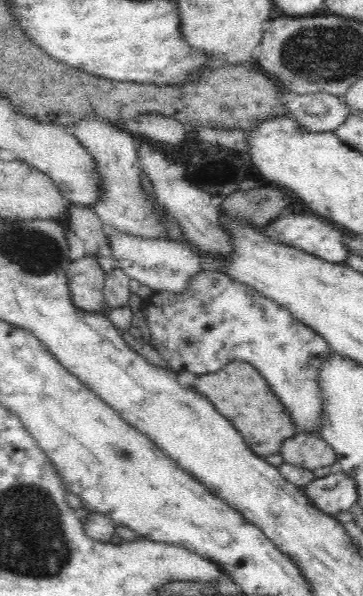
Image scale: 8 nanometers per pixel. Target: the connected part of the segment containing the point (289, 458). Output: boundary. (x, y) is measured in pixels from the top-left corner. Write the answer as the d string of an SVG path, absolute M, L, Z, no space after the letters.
M297 433L281 444L279 453L284 464L299 466L309 471L330 465L335 467L337 460L335 451L318 433Z

